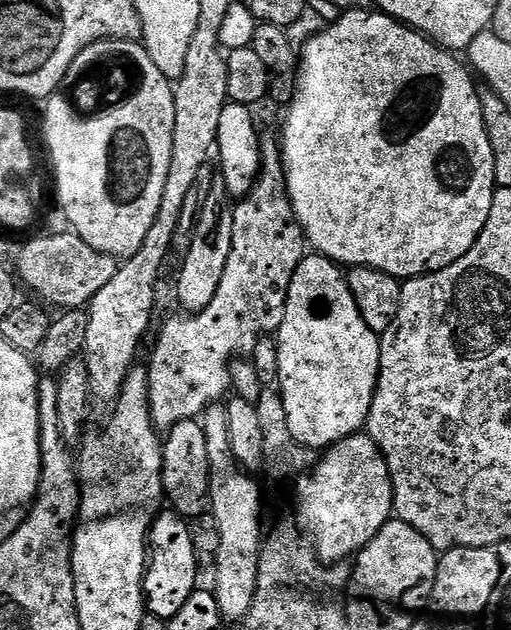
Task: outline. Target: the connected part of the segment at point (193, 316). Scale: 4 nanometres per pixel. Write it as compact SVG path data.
M263 133L260 138L260 152L262 153L262 171L258 174L258 179L254 181L254 187L246 193L246 197L241 199L233 207L234 219L232 220L232 252L228 252L228 264L224 264L224 276L220 276L220 288L216 288L216 296L212 296L212 304L208 308L197 312L179 313L179 318L170 318L162 326L162 331L158 334L158 339L154 342L154 351L150 354L150 366L148 373L150 375L150 411L155 427L159 431L169 432L178 422L188 422L197 419L206 413L206 409L212 404L218 404L231 393L230 381L230 363L237 359L239 355L246 356L251 353L253 346L263 335L273 335L280 328L284 320L284 308L288 300L288 288L292 284L292 276L296 268L305 260L308 253L308 243L306 234L302 230L301 224L298 223L296 212L292 208L292 200L288 192L286 183L286 169L282 167L282 148L277 137Z

